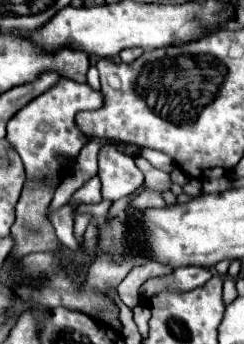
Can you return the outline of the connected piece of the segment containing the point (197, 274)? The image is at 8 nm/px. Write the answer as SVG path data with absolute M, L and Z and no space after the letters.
M179 267L175 269L175 273L171 273L171 277L157 277L157 279L149 279L143 287L141 287L141 297L149 299L151 293L155 295L157 291L161 291L163 287L173 287L173 289L197 289L203 283L207 283L213 277L211 269L203 269L203 267Z

